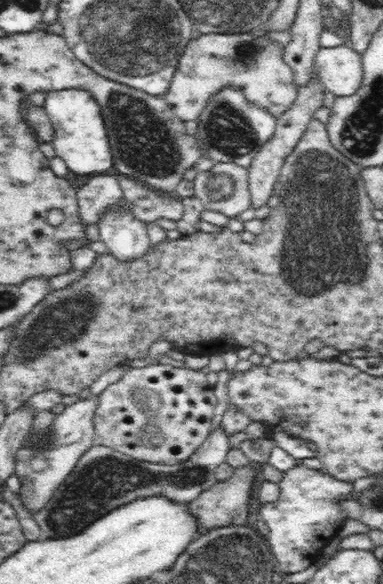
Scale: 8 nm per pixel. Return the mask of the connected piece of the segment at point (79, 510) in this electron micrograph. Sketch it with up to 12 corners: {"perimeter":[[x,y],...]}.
{"perimeter":[[216,427],[188,459],[140,461],[96,442],[33,515],[68,540],[142,496],[190,503],[230,449]]}

